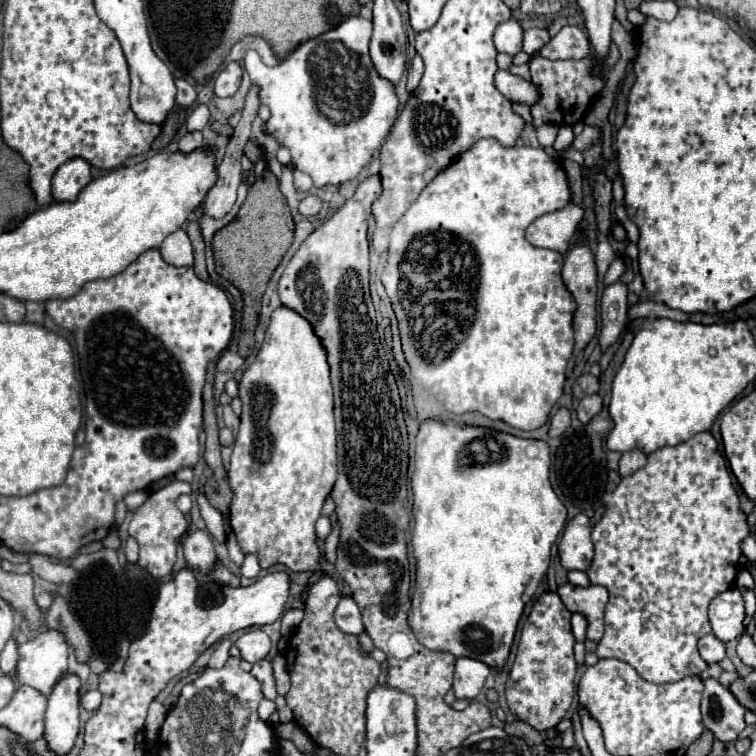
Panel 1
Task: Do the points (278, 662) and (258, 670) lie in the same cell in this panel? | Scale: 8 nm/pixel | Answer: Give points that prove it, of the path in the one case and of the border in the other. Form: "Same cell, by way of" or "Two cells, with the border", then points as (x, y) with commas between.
Two cells, with the border (270, 659), (270, 662), (272, 663), (273, 675), (275, 678), (276, 690), (278, 695)

